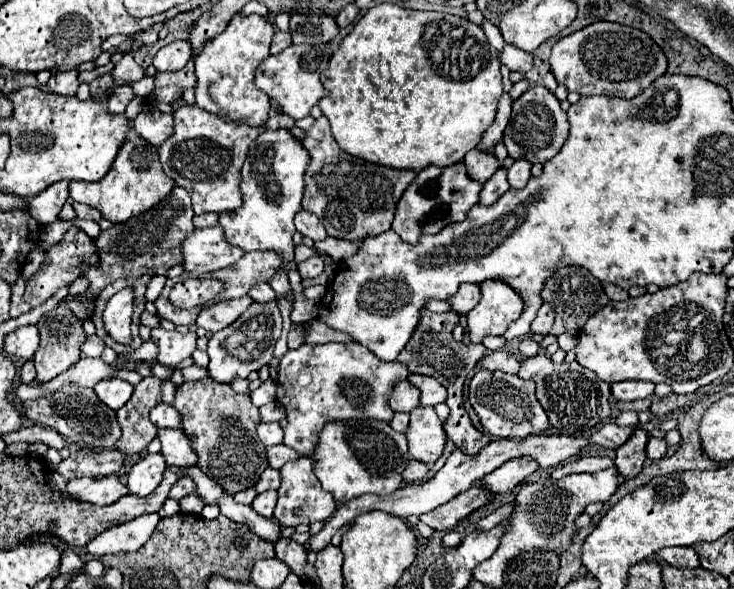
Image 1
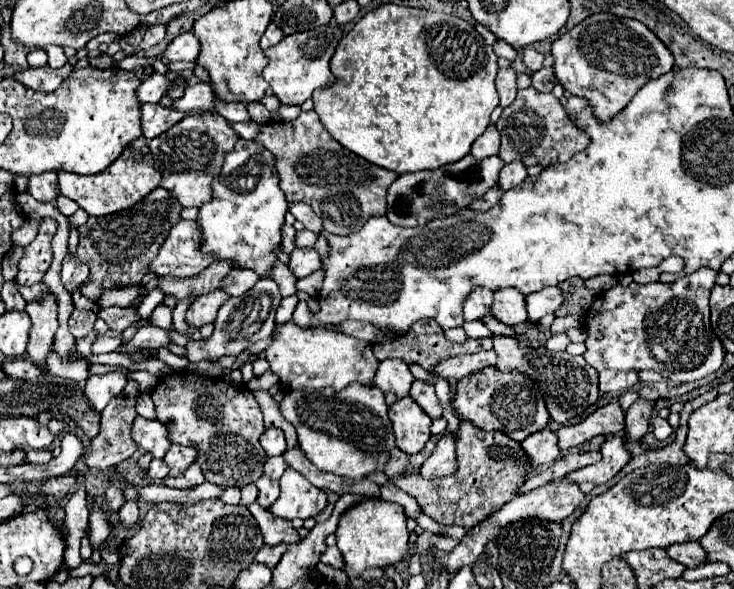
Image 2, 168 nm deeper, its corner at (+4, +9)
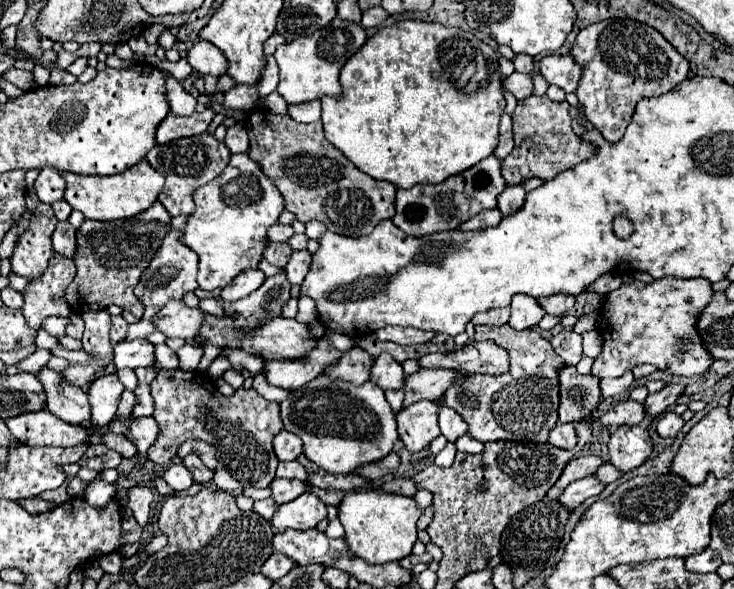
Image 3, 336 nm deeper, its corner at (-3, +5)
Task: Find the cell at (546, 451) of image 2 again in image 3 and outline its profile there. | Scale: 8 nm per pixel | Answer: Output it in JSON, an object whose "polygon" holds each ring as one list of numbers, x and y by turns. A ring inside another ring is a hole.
{"polygon":[[557,422,557,426,551,430,549,444,551,444,551,446,555,446,555,448,573,450,573,448,575,448,575,444,577,444,575,426,573,426,573,424,561,424,561,422]]}

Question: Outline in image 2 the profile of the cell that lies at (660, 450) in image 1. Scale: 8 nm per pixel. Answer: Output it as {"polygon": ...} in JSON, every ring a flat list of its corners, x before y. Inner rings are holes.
{"polygon":[[656,416,652,420,652,434,658,438,658,440,666,440,670,434,672,434,672,426,668,424,668,420]]}

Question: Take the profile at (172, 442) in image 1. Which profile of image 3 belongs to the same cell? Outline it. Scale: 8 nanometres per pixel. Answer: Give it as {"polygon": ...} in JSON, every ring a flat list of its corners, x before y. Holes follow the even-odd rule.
{"polygon":[[135,418,129,432,125,434,127,440,131,440,141,456,147,456,149,448,155,444,159,436,159,426,153,418]]}

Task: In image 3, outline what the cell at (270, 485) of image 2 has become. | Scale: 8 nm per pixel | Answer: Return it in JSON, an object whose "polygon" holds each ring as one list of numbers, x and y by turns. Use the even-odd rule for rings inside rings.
{"polygon":[[275,478,271,482,271,490,273,490,273,500,277,502,277,506,295,500,297,496,301,496,305,492,305,484,299,480,289,480,289,478]]}

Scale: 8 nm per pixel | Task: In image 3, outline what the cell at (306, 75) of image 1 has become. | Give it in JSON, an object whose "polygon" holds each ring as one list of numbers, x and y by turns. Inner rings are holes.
{"polygon":[[341,18,331,20,329,28,323,28,311,36,297,38,283,48,277,48,275,60,279,64,279,86,277,92,285,98,287,104,303,104,311,100,319,100,323,96,339,96,339,70,363,46,367,40,365,30,359,24,345,22]]}

